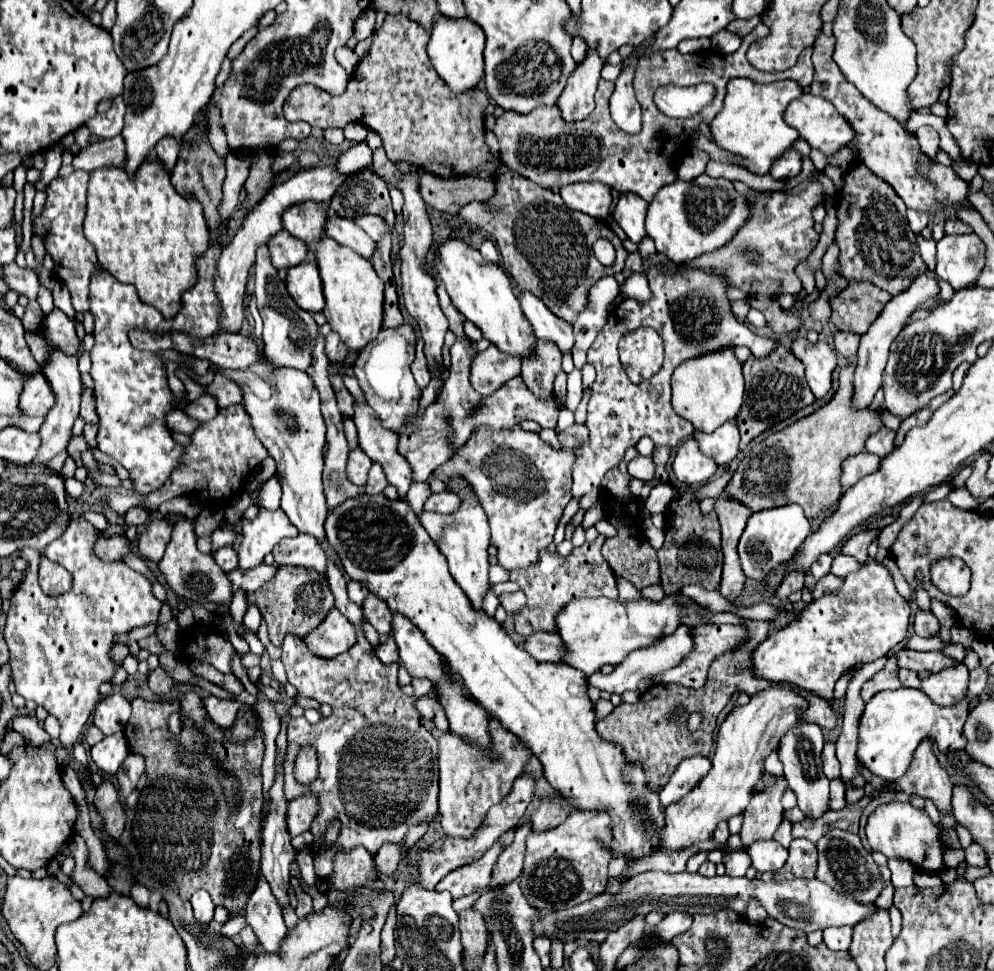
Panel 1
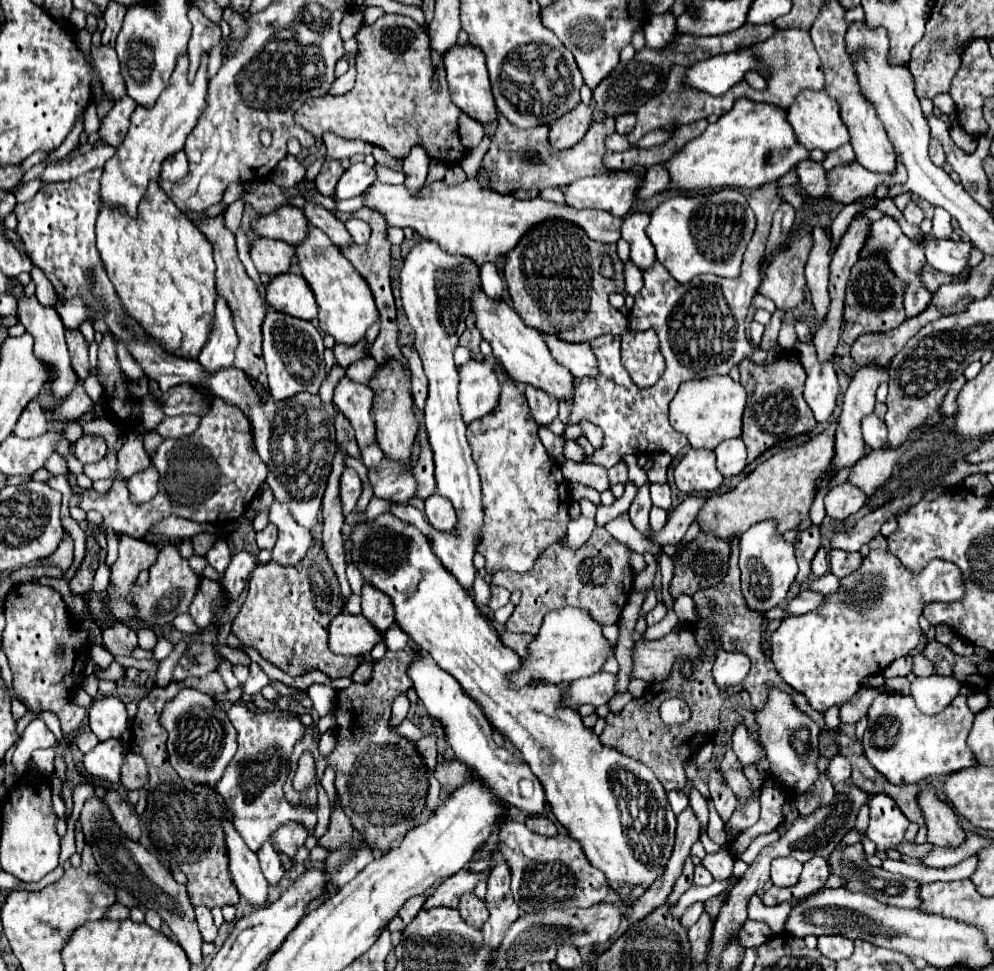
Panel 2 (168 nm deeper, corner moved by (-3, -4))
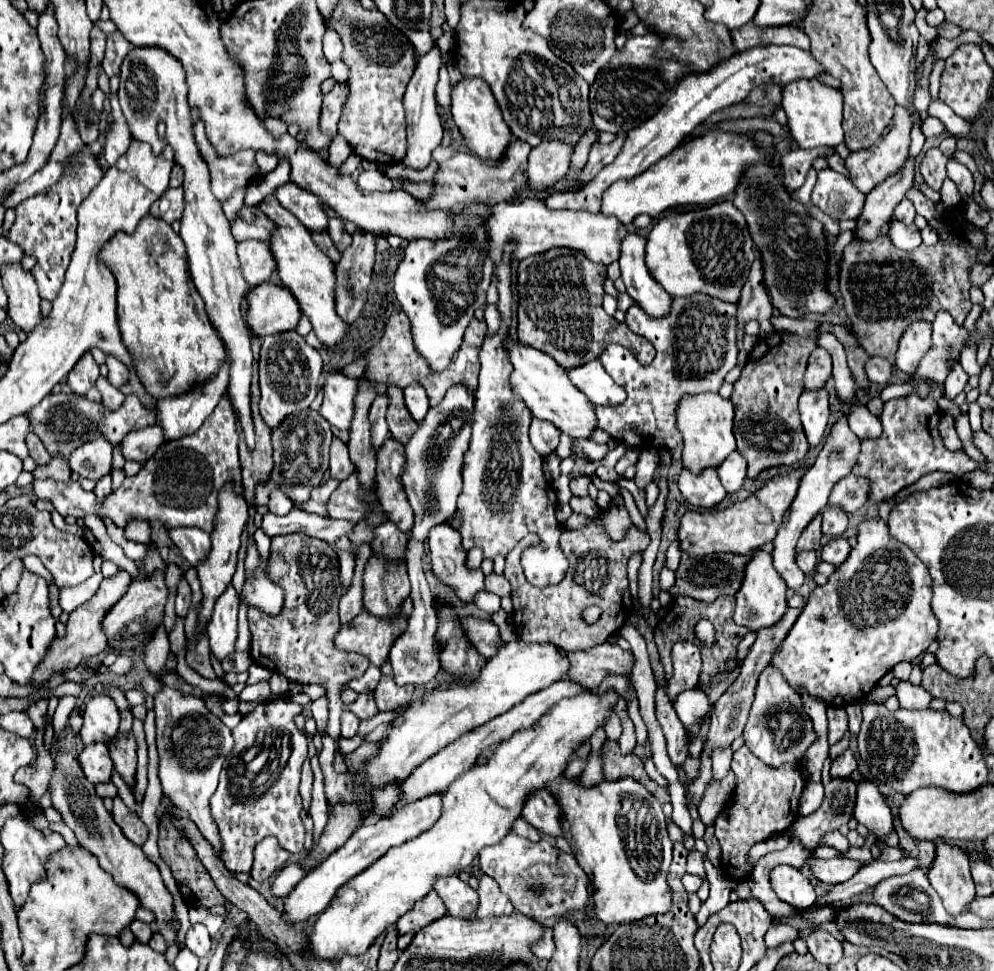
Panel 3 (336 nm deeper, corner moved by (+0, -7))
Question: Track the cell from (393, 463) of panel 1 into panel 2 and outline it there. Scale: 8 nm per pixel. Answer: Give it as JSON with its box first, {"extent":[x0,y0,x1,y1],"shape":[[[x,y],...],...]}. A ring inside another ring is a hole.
{"extent":[334,378,378,448],"shape":[[[342,378],[334,390],[334,406],[350,420],[360,448],[378,444],[374,420],[370,416],[372,398],[374,392],[370,392],[370,388],[366,388],[364,384],[356,384],[348,378]]]}

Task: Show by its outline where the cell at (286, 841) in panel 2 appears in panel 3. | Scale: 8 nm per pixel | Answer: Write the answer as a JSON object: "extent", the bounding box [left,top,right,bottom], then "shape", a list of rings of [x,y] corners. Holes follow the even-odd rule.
{"extent":[251,837,289,881],"shape":[[[267,837],[261,843],[255,845],[253,851],[253,867],[251,867],[251,877],[255,881],[267,881],[271,875],[275,875],[279,869],[285,867],[289,855],[287,851],[281,851],[279,843],[275,839]]]}

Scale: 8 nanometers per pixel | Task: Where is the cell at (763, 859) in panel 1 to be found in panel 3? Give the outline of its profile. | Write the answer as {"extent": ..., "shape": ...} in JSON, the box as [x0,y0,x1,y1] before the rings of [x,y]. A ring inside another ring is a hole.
{"extent":[771,865,817,909],"shape":[[[779,865],[771,871],[771,887],[783,903],[789,903],[795,909],[807,909],[817,899],[811,881],[789,865]]]}

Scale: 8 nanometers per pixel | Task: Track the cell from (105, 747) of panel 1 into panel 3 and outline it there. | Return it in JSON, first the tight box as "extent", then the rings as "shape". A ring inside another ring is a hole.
{"extent":[79,743,113,785],"shape":[[[93,743],[87,745],[81,755],[79,755],[79,763],[83,767],[85,777],[97,785],[97,783],[107,783],[111,779],[113,773],[113,763],[111,757],[107,755],[107,745],[105,743]]]}

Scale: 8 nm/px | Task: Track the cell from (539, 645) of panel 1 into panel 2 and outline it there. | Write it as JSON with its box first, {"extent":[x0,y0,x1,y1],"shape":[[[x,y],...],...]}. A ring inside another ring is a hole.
{"extent":[500,632,534,656],"shape":[[[504,632],[504,634],[500,634],[500,640],[508,648],[516,650],[520,656],[526,656],[528,654],[528,644],[530,644],[530,640],[534,640],[534,636],[532,634],[512,634],[512,632]]]}

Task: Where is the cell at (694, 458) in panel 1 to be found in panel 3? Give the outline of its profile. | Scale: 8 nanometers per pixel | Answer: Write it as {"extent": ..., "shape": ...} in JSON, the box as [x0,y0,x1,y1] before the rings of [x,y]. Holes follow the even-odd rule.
{"extent":[679,469,727,509],"shape":[[[683,469],[679,477],[679,489],[687,503],[703,509],[713,509],[727,495],[717,477],[717,469],[707,469],[703,475],[691,475],[691,471]]]}

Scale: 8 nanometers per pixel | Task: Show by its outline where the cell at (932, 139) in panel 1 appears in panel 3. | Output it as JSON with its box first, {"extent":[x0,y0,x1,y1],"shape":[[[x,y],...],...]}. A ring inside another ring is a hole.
{"extent":[919,147,949,191],"shape":[[[933,147],[933,149],[929,149],[929,151],[923,155],[923,161],[921,161],[921,165],[919,165],[919,171],[921,171],[925,183],[927,183],[931,189],[935,189],[935,191],[941,189],[941,183],[943,183],[943,179],[947,177],[947,171],[945,171],[947,161],[949,161],[949,159],[947,159],[937,147]]]}

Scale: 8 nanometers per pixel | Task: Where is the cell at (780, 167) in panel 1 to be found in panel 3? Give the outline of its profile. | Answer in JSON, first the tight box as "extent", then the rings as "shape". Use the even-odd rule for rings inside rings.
{"extent":[813,169,865,221],"shape":[[[823,169],[819,171],[817,185],[813,189],[813,205],[837,221],[857,219],[863,211],[865,195],[849,177],[833,169]]]}

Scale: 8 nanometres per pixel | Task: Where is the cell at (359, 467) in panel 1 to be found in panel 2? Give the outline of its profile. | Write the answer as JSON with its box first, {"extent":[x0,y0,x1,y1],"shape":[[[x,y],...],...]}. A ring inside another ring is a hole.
{"extent":[340,468,362,516],"shape":[[[346,468],[340,480],[342,486],[342,506],[344,506],[344,516],[354,510],[360,494],[362,494],[362,480],[352,468]]]}

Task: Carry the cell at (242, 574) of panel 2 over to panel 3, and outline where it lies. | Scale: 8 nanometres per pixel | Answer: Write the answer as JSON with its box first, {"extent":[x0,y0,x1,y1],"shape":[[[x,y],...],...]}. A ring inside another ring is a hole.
{"extent":[207,587,239,661],"shape":[[[227,587],[227,591],[217,599],[211,623],[207,627],[211,655],[219,661],[223,661],[227,655],[235,651],[237,613],[239,613],[237,591],[233,587]]]}

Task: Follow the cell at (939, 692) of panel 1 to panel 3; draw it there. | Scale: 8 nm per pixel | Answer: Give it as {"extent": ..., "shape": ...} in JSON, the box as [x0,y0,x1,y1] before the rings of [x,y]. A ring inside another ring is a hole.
{"extent":[895,681,933,709],"shape":[[[901,681],[895,687],[895,695],[899,699],[899,707],[903,709],[929,709],[929,701],[933,699],[931,695],[927,695],[927,691],[915,685],[911,685],[909,681]]]}

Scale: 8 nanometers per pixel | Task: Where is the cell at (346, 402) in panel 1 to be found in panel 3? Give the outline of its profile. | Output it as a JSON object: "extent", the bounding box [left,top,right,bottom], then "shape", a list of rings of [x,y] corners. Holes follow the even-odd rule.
{"extent":[329,439,353,481],"shape":[[[333,439],[333,443],[331,443],[331,467],[329,467],[331,479],[345,481],[351,473],[353,473],[353,467],[351,467],[351,459],[347,453],[347,445],[341,439]]]}

